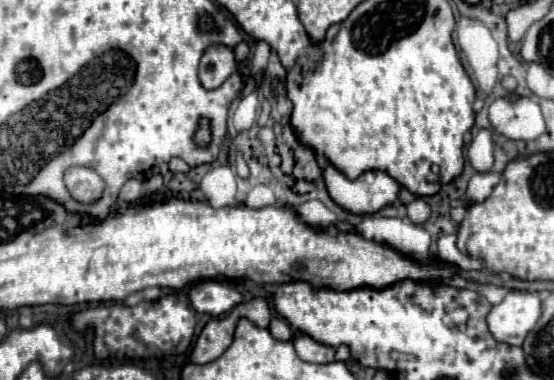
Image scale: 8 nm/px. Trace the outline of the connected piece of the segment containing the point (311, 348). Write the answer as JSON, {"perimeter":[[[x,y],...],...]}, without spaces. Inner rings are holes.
{"perimeter":[[[307,335],[295,337],[293,343],[295,343],[295,349],[297,349],[297,355],[303,361],[309,361],[309,363],[333,363],[335,357],[349,357],[349,349],[345,345],[327,347],[327,345],[313,341]]]}

